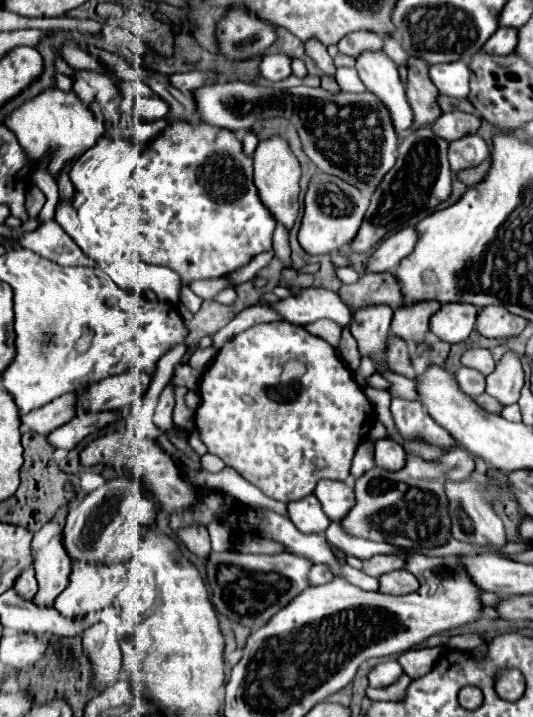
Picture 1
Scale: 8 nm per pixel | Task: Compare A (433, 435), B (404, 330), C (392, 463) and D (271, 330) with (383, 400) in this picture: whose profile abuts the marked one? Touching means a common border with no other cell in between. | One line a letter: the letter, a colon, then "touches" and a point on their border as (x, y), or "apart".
A: touches (393, 419)
B: apart
C: touches (395, 440)
D: touches (371, 403)

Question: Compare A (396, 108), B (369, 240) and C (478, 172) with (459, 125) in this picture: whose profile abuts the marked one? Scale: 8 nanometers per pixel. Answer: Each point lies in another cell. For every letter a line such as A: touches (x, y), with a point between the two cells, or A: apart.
A: apart
B: touches (438, 135)
C: apart

